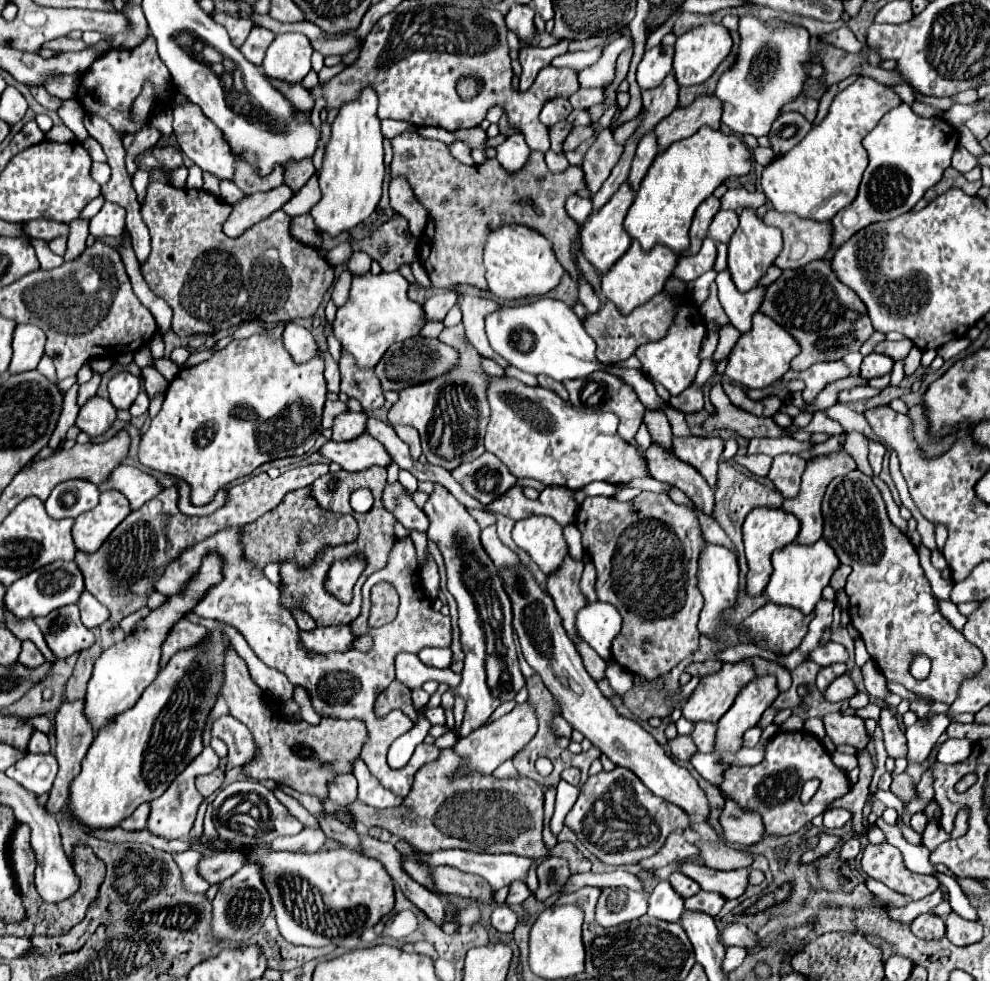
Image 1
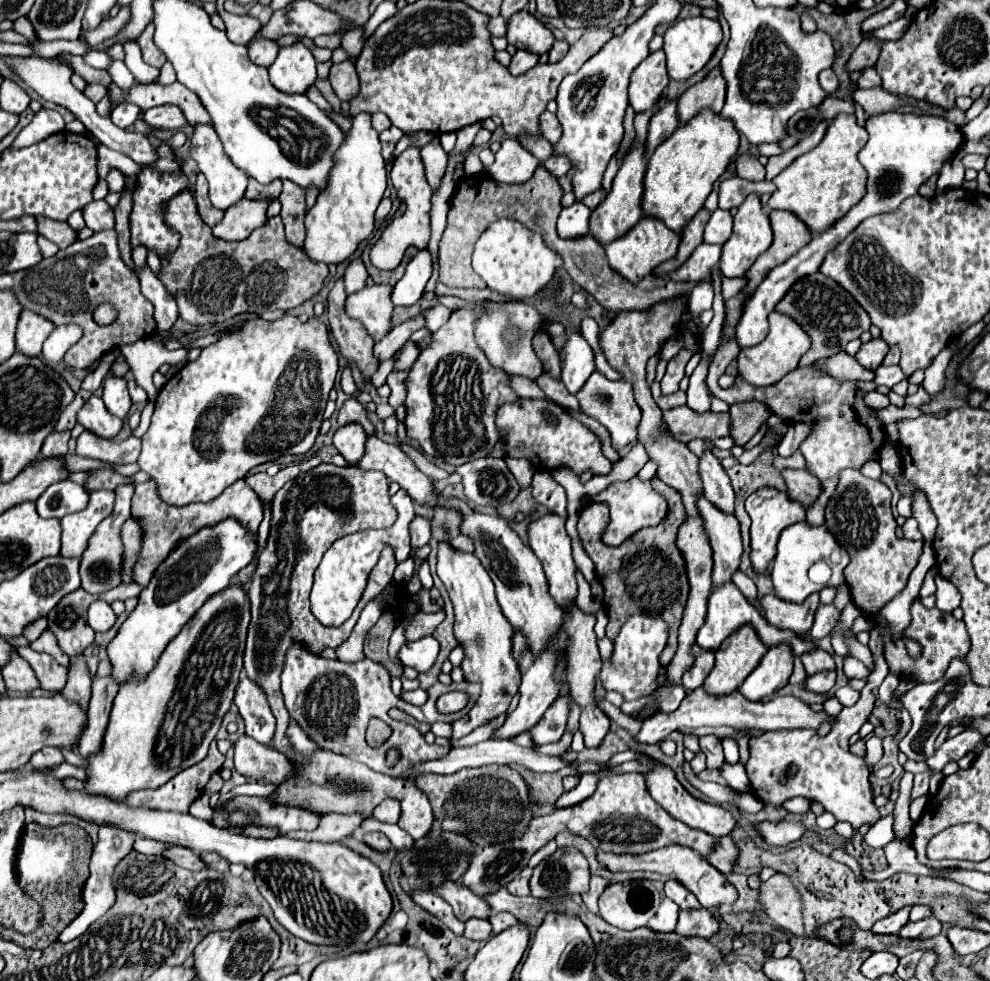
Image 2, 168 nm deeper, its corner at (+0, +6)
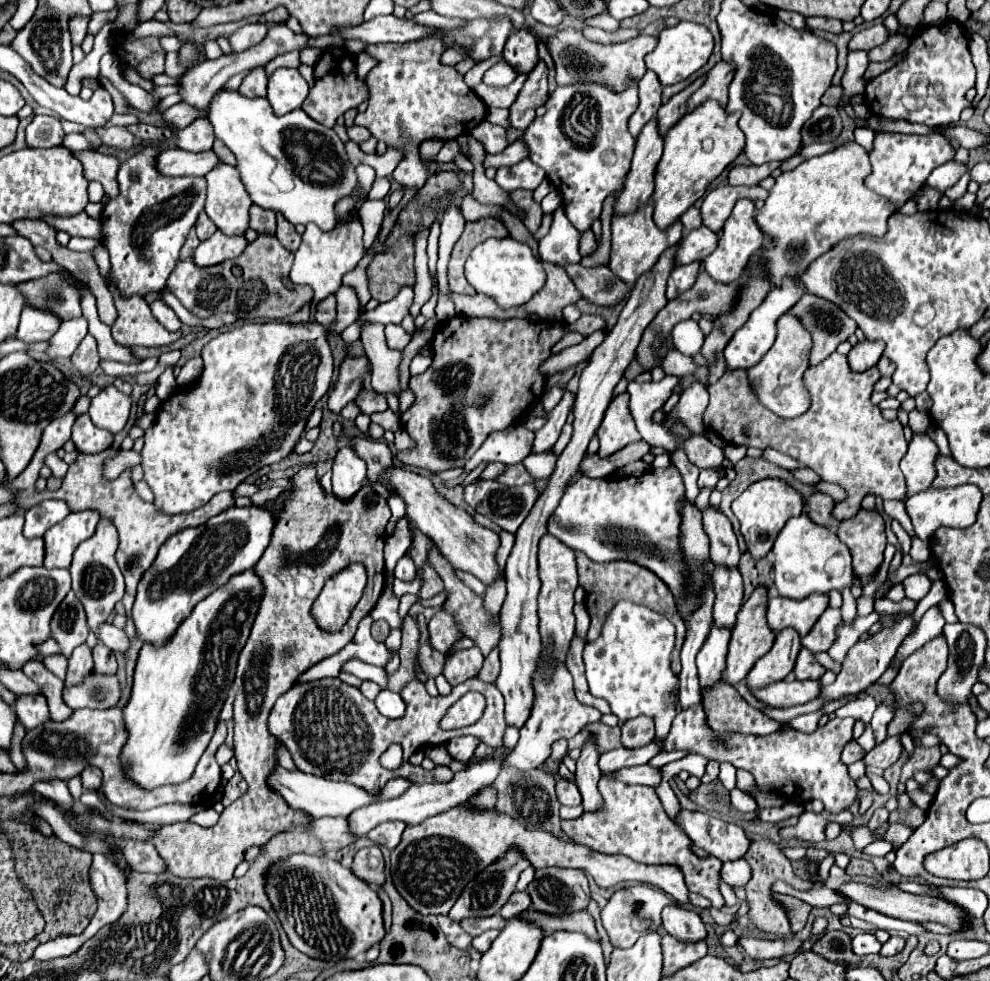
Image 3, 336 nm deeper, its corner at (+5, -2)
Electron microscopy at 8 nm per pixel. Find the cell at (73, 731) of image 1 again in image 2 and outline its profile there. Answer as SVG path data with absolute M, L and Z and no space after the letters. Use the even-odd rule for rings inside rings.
M83 654L71 658L71 666L69 666L69 680L61 692L67 700L73 700L77 704L81 704L83 708L87 708L89 698L91 698L91 674L89 668L85 664Z

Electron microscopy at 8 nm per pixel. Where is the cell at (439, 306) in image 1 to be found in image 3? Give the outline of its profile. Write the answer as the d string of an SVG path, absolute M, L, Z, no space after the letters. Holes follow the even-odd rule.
M348 356L340 366L340 378L330 394L328 408L332 412L340 412L364 388L364 378L370 372L372 372L372 362L368 360L368 356L358 356L358 358Z

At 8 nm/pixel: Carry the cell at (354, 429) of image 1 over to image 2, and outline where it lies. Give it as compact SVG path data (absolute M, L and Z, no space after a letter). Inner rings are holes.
M359 424L341 426L333 436L333 446L339 450L339 454L347 460L349 466L357 466L357 462L363 458L365 442L365 430L359 428Z

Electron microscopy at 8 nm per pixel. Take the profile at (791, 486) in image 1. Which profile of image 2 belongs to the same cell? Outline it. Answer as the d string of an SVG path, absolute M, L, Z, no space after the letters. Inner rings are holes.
M785 470L783 478L787 482L787 494L801 502L805 508L817 500L821 492L819 480L815 480L815 476L811 476L807 470Z

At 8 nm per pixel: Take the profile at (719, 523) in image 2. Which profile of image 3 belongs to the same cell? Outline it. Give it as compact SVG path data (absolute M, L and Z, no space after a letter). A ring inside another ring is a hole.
M714 566L712 590L716 594L714 622L732 628L736 622L736 614L742 606L742 576L738 568Z

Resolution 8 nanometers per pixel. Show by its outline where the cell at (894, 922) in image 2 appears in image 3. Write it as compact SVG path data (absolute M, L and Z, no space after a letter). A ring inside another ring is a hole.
M872 932L858 934L858 936L852 940L852 950L854 950L858 956L876 954L876 952L880 952L880 948L882 948L882 944L878 942L878 938L876 938Z

